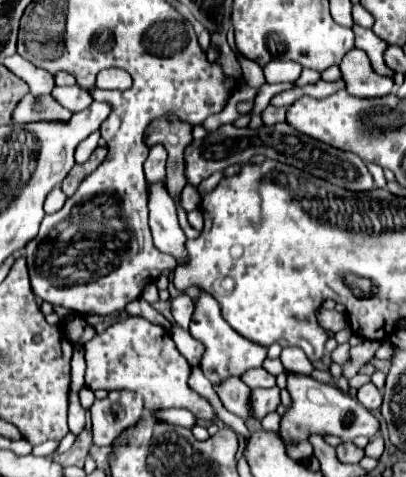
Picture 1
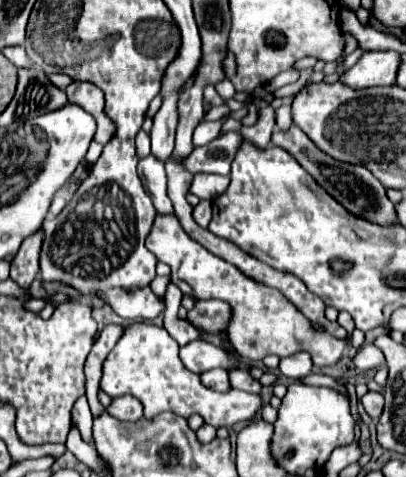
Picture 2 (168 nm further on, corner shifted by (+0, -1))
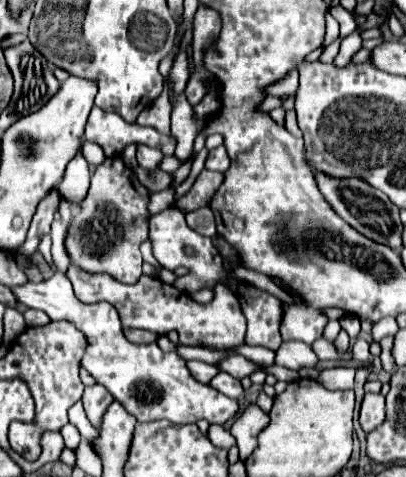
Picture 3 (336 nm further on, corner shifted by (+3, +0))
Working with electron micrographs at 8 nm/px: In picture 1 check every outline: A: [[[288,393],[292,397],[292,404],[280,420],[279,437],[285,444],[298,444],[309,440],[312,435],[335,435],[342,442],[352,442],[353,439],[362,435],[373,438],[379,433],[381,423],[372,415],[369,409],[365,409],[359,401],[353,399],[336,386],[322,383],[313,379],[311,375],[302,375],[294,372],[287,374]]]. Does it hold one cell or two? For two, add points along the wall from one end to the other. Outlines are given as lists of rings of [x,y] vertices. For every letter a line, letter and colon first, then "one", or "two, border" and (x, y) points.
A: one

